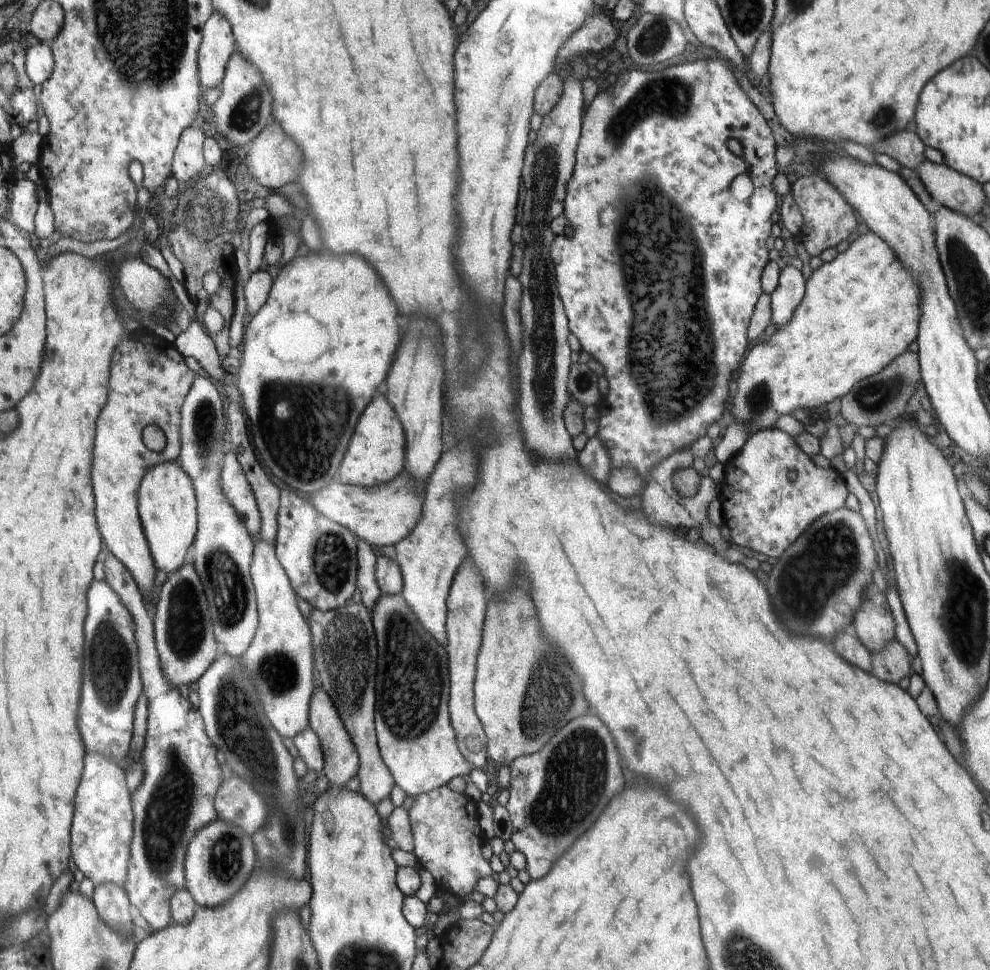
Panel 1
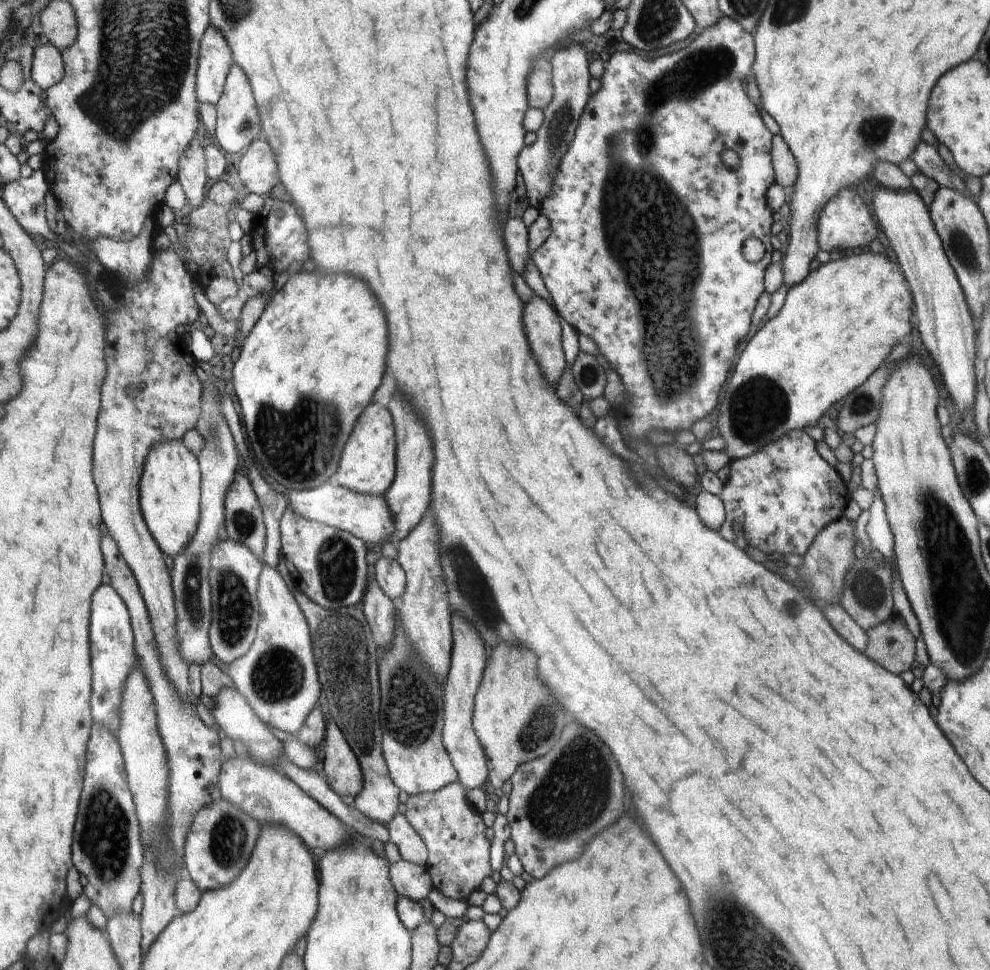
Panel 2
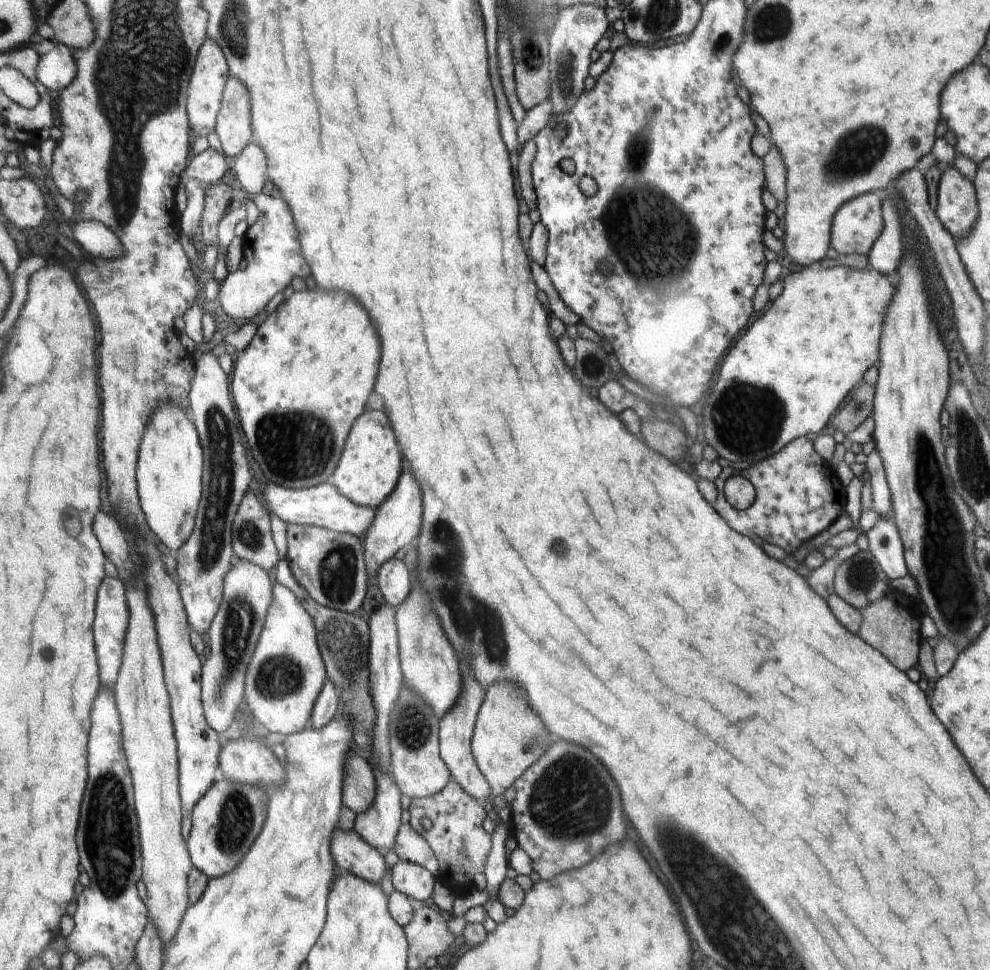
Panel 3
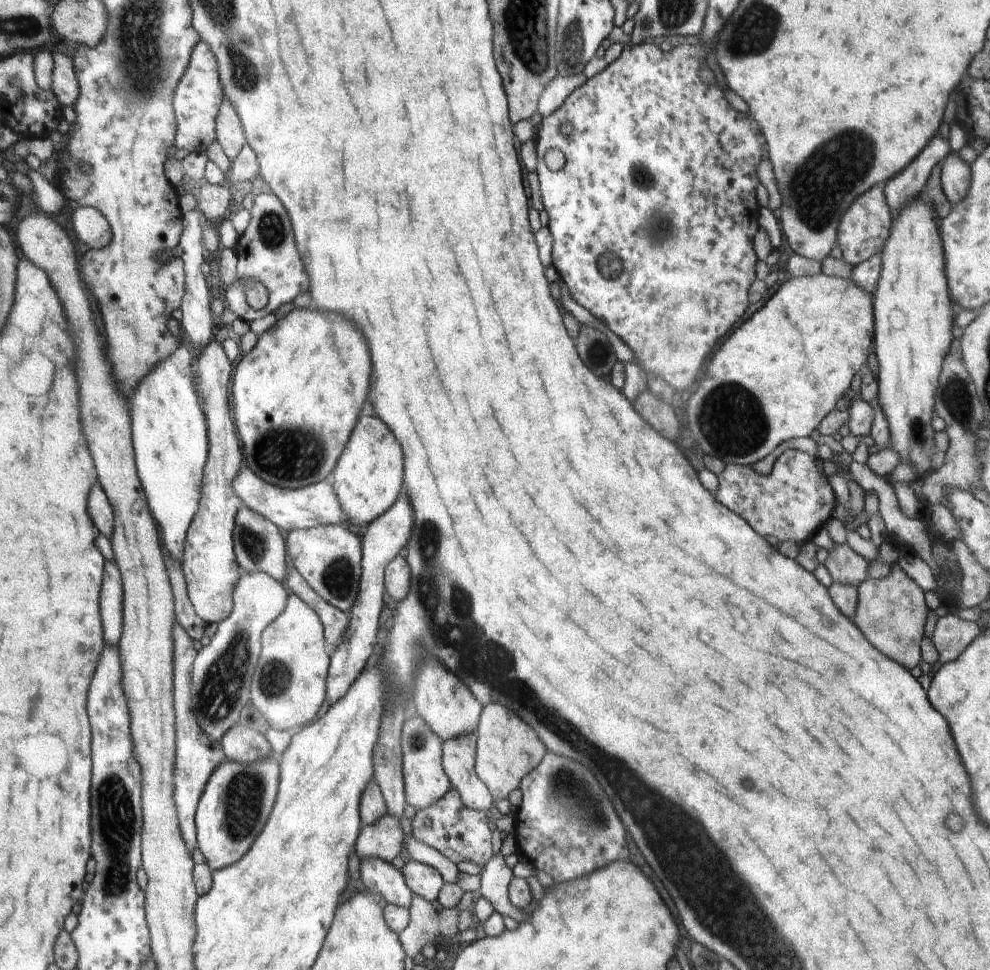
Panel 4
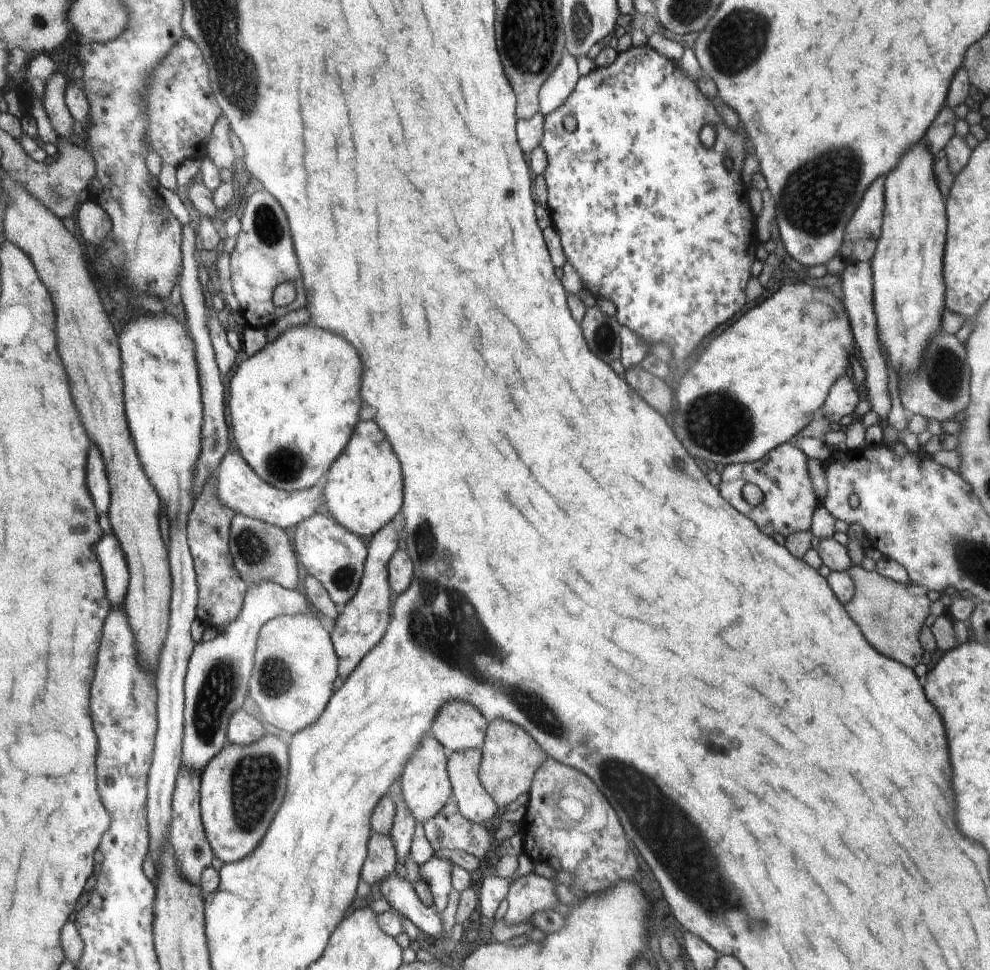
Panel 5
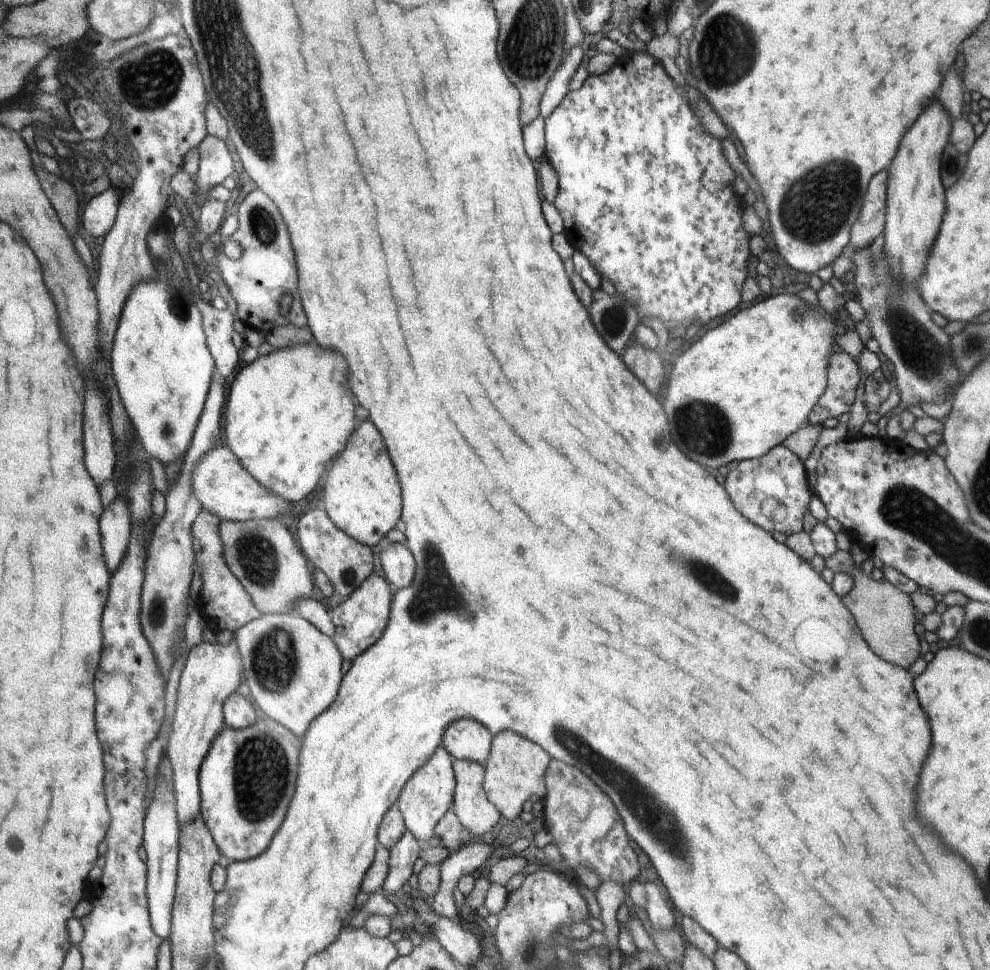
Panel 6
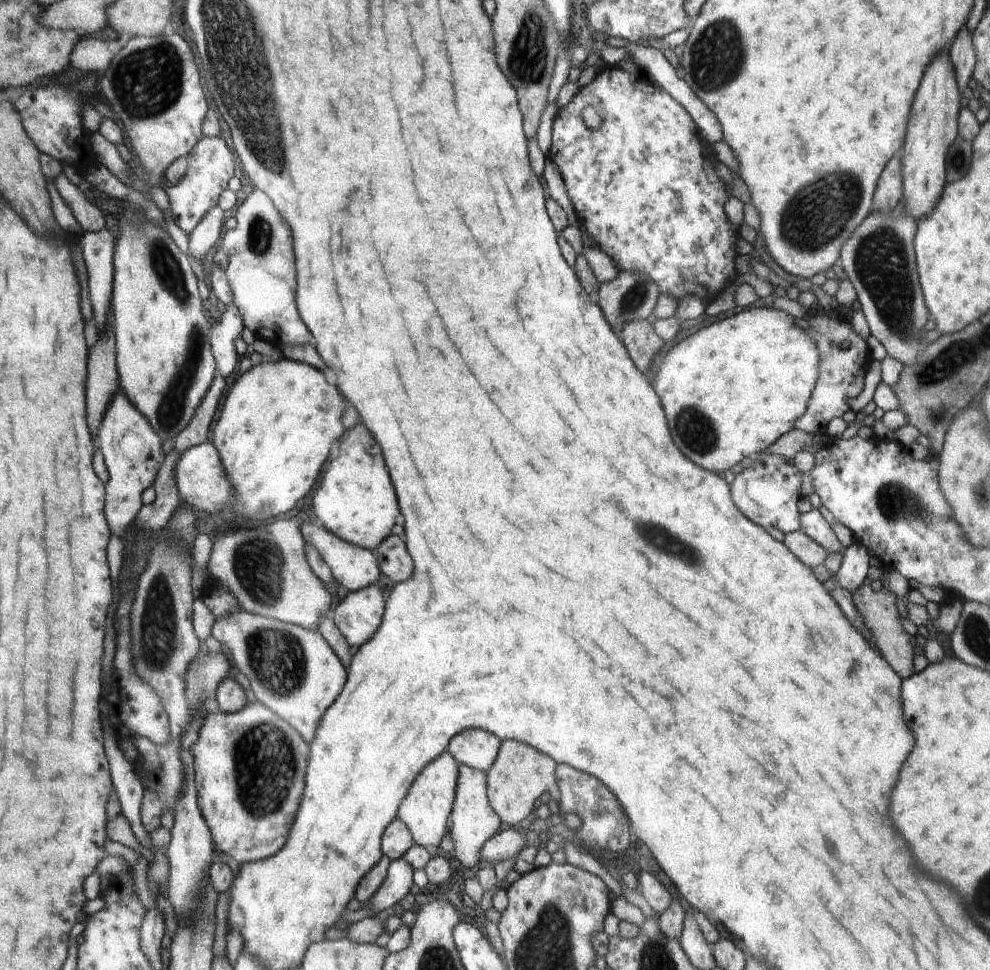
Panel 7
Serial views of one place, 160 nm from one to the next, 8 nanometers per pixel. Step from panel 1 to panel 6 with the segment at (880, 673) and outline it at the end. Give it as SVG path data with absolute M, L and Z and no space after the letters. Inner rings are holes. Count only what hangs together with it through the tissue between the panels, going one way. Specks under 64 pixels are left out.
M838 549L825 559L825 566L835 574L845 573L853 578L852 590L842 597L842 602L852 613L857 627L872 652L894 666L904 670L910 669L920 655L920 642L914 631L914 626L919 620L916 615L918 610L912 605L910 595L892 585L887 579L875 580L872 575L856 568L849 551Z

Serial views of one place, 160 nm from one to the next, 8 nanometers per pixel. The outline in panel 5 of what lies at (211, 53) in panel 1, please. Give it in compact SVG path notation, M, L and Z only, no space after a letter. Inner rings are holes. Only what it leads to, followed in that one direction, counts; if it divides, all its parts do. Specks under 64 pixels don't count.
M188 36L162 62L162 66L158 65L154 69L149 78L145 97L151 118L148 134L152 150L160 154L164 162L158 179L166 189L181 195L184 195L184 190L178 186L178 168L186 160L207 156L213 130L224 116L212 84L210 66L204 58L202 47Z

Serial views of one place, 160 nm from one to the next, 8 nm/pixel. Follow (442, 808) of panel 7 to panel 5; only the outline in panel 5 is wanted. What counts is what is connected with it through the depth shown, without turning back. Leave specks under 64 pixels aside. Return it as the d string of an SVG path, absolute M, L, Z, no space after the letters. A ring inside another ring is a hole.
M431 732L424 736L418 750L413 754L412 760L406 764L406 774L401 774L401 793L408 810L415 816L417 822L426 822L430 817L436 816L446 805L450 798L450 782L446 774L446 754L442 743L434 738Z

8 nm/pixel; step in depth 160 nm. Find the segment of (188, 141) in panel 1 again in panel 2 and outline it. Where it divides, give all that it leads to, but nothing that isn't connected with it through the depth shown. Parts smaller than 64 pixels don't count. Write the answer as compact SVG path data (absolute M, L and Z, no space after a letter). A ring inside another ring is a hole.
M193 142L181 160L179 181L184 185L189 202L201 207L208 194L208 161L206 144Z

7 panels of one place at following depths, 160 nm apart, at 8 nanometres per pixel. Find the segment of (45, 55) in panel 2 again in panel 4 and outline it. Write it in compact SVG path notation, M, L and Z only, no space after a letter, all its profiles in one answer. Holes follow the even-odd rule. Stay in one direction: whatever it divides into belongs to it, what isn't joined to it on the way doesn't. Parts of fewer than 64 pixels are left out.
M55 53L53 91L64 106L74 106L81 96L81 84L76 70L74 57Z

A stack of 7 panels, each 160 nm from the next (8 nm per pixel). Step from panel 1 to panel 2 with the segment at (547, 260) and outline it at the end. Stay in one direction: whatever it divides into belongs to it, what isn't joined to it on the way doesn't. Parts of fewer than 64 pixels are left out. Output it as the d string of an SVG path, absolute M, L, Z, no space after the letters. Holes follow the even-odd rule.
M576 45L567 49L558 46L552 62L553 71L553 100L544 110L544 118L541 127L537 132L536 141L526 148L520 150L518 155L518 168L522 171L522 176L526 186L527 196L530 207L534 206L542 210L541 206L553 191L554 179L557 177L561 158L568 153L570 143L576 136L577 124L580 121L582 113L588 108L588 60L584 47ZM537 293L526 303L526 330L530 330L530 342L534 342L534 354L550 378L550 386L558 386L565 372L566 358L562 352L560 318L556 310Z

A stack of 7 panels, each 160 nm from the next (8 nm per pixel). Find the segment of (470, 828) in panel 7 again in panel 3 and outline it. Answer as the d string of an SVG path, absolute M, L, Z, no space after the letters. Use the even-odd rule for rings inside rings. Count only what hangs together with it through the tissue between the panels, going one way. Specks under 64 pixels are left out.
M472 673L466 675L466 698L462 698L462 706L458 706L458 710L454 710L454 714L450 714L450 718L442 717L440 730L441 755L446 766L450 766L450 770L454 770L452 780L461 783L462 790L479 801L490 794L490 785L482 774L472 749L473 730L479 708L484 702L485 689Z

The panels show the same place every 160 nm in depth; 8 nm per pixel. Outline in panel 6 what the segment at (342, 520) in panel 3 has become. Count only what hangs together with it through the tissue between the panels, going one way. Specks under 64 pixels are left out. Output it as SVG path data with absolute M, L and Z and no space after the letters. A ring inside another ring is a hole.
M228 444L213 449L198 463L194 484L206 510L221 516L224 521L276 519L278 516L286 516L289 511L289 502L262 486L262 483L242 466L242 461Z

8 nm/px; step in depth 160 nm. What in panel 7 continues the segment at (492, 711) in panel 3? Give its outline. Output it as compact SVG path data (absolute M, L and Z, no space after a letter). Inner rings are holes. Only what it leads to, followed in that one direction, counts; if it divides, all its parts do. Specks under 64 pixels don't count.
M507 739L500 748L496 764L487 772L488 800L498 817L502 818L502 823L514 827L534 810L538 796L542 796L546 788L552 788L558 766L549 755L513 739Z

